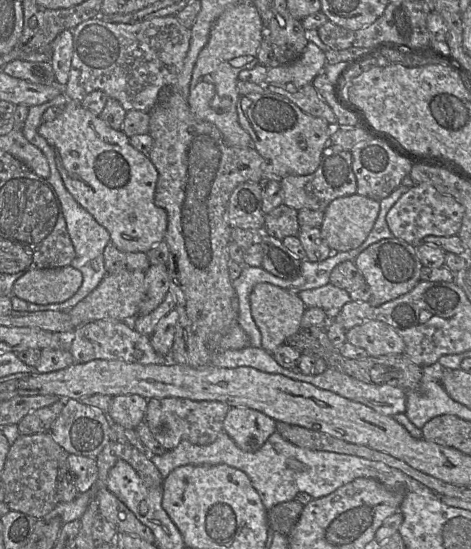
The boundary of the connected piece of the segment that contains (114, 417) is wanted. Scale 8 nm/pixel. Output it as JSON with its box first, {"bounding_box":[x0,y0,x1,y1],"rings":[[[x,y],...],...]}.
{"bounding_box":[108,394,148,429],"rings":[[[137,394],[117,395],[111,398],[108,418],[112,423],[134,429],[144,422],[148,400]]]}

